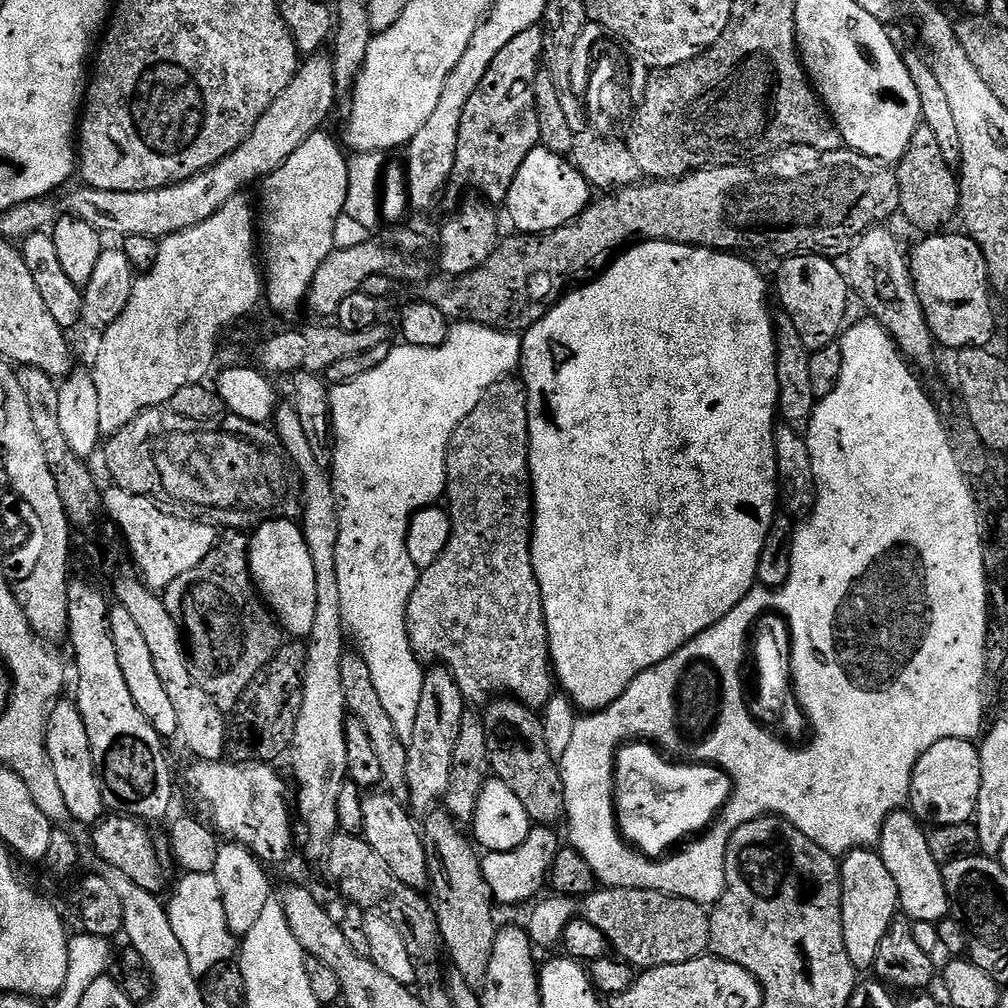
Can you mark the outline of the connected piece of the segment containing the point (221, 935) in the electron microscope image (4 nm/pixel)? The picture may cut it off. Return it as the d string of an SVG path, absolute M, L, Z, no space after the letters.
M184 874L175 881L171 892L172 897L166 900L170 926L174 926L174 934L178 942L182 942L182 950L186 950L186 958L190 958L190 970L196 977L203 978L207 972L214 970L214 966L229 963L235 957L232 955L238 944L226 922L222 890L218 890L213 874Z

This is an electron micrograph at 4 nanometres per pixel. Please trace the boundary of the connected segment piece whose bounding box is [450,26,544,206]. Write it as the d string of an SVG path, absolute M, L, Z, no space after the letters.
M537 26L530 30L522 30L514 42L498 50L494 62L490 62L490 70L486 70L486 78L478 82L478 90L470 94L470 102L466 102L466 110L462 112L462 126L458 132L458 154L456 165L452 171L451 187L477 188L485 201L500 206L507 201L508 191L522 166L526 162L526 154L540 144L538 134L538 114L534 102L534 86L536 74L541 71L544 59L544 29Z

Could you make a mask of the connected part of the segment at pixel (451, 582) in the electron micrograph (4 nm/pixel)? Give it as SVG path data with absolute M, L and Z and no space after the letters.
M519 379L499 380L490 386L482 402L457 426L447 469L446 511L452 517L452 537L438 562L421 571L408 603L412 648L417 657L449 668L465 701L484 706L508 690L528 708L543 709L554 695L554 673L542 590L532 569L534 505L528 475L528 391Z

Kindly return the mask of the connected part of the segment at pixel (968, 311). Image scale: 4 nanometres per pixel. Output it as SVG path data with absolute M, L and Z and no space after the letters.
M928 234L924 241L917 246L916 249L911 249L910 252L910 267L912 270L912 281L916 287L918 294L918 302L922 302L922 310L926 314L926 322L930 326L933 338L936 339L937 345L941 349L952 348L951 350L959 350L962 348L986 348L993 342L992 335L996 332L996 308L992 305L992 296L994 297L994 289L988 278L988 263L984 257L984 252L981 248L972 241L972 237L967 234L959 234L960 236L940 236L944 234Z

